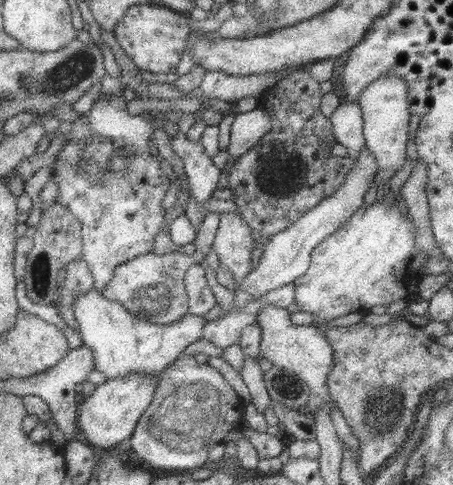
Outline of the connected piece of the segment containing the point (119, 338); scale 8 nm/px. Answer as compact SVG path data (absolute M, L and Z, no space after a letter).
M89 289L77 296L72 304L82 344L93 353L94 368L102 372L107 379L125 375L159 376L183 349L191 342L202 338L202 328L206 325L203 316L184 314L177 322L166 325L153 324L134 317L122 304L109 302L97 289Z

